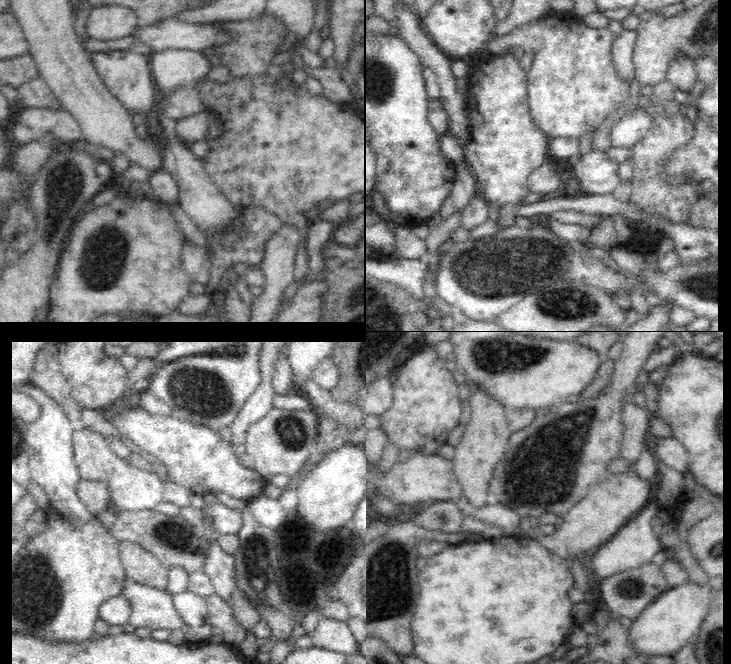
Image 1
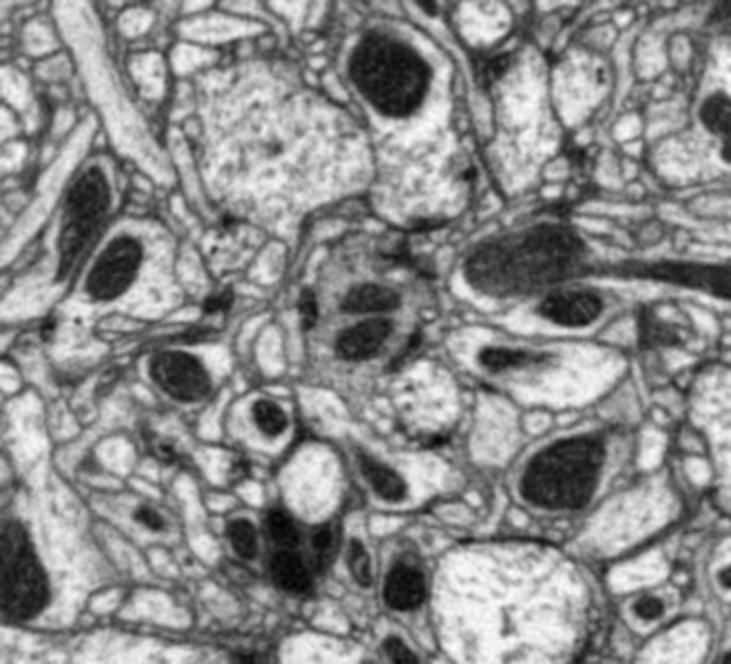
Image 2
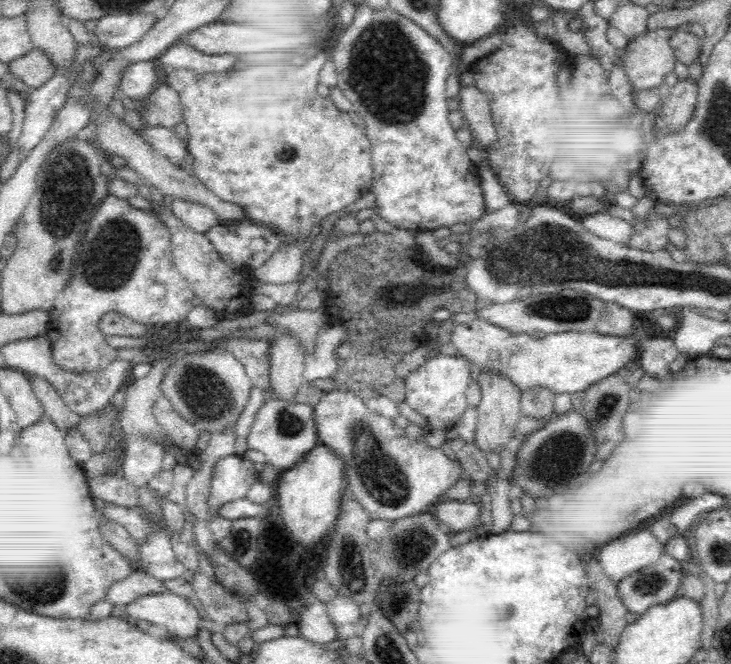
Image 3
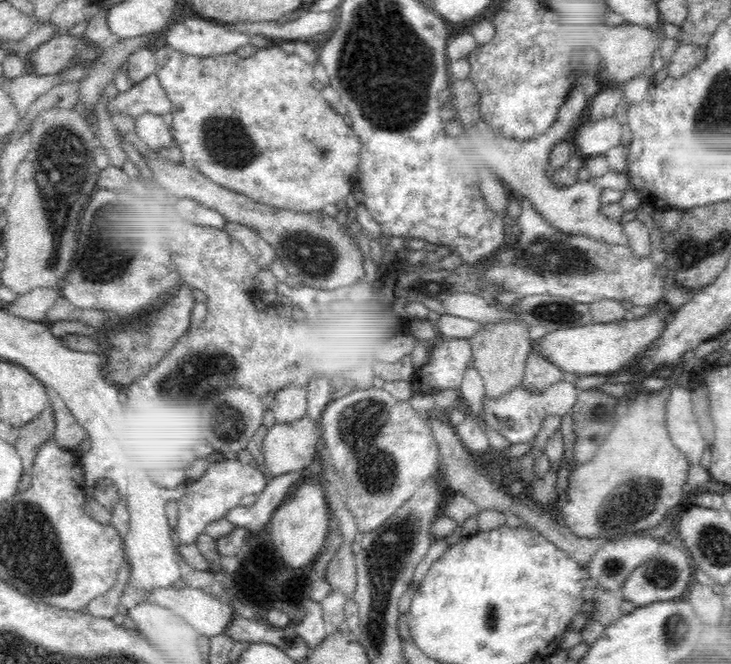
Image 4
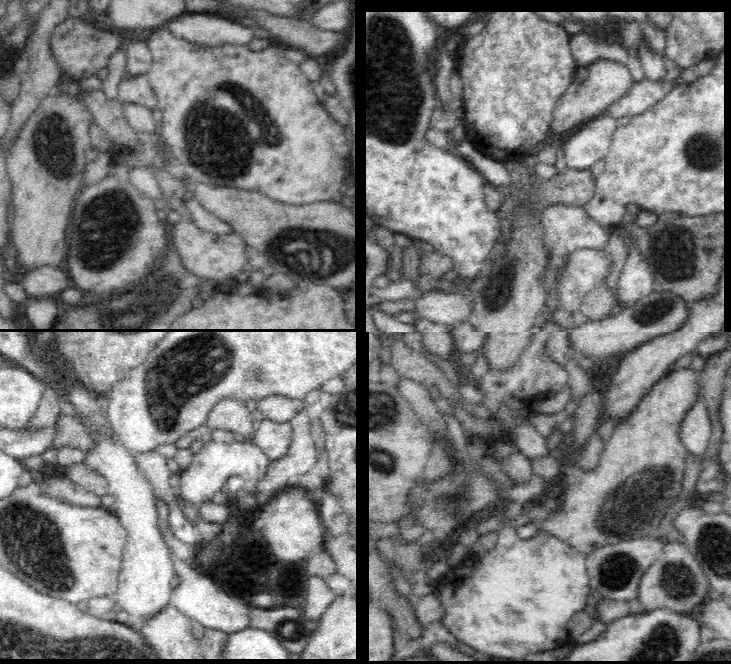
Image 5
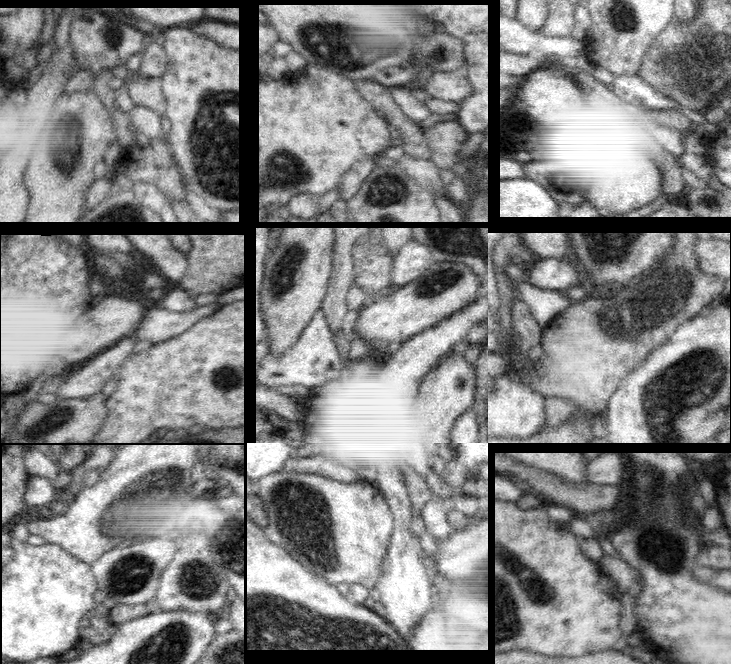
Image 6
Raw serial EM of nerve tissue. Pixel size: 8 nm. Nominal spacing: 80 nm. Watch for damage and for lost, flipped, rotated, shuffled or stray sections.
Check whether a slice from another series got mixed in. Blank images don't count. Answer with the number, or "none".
none

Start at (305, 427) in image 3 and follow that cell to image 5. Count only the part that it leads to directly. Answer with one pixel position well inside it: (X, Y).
(275, 439)

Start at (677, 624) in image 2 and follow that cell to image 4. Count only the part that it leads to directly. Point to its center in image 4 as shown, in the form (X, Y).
(642, 644)

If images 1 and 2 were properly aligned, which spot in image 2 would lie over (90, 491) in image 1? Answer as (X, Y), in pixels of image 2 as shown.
(60, 463)

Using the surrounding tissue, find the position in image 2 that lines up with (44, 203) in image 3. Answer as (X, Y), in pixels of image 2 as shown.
(64, 216)

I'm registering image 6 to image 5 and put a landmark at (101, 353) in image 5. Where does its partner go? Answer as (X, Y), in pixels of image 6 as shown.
(598, 365)

